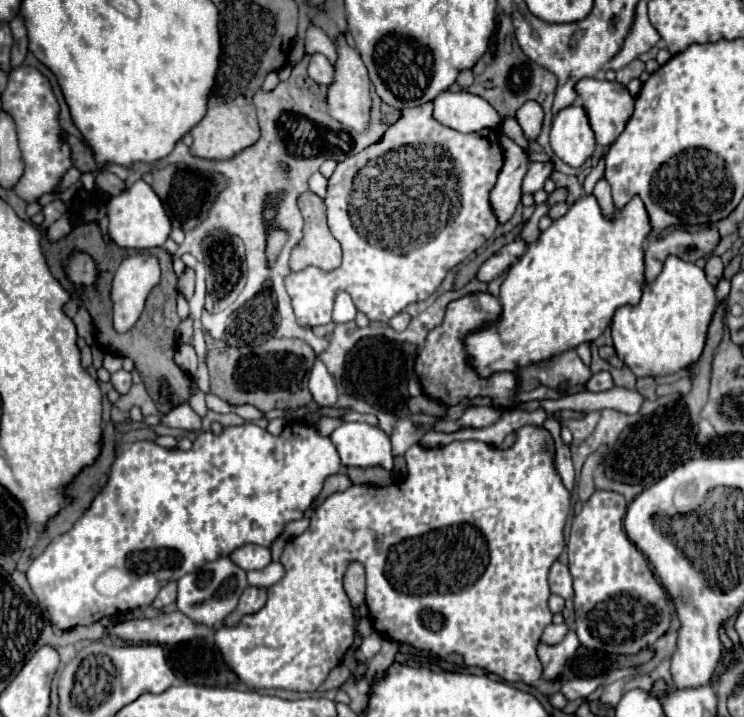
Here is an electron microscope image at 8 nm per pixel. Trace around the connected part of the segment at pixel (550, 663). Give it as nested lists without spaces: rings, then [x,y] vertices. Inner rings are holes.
[[[571,630],[559,644],[545,644],[541,642],[537,646],[537,656],[543,664],[543,680],[557,680],[565,668],[565,662],[573,656],[577,650],[579,640],[575,630]]]

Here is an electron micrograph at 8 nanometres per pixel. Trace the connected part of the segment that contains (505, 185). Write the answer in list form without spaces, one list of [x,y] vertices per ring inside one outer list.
[[[507,138],[507,160],[499,172],[495,188],[491,190],[491,204],[495,208],[495,214],[499,216],[499,224],[507,222],[513,216],[521,200],[521,184],[531,166],[529,156],[529,148],[521,148],[515,142],[511,142],[511,138]]]

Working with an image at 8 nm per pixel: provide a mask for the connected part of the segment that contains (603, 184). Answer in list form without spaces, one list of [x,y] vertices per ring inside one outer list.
[[[601,178],[601,180],[595,184],[593,196],[597,198],[597,202],[599,202],[599,206],[601,206],[603,216],[611,220],[611,218],[615,216],[615,206],[613,206],[613,200],[611,200],[611,188],[609,188],[607,180],[603,180],[603,178]]]

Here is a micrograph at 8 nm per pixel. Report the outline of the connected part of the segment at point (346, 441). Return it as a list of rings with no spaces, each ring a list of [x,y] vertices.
[[[345,422],[331,432],[331,440],[343,466],[381,466],[393,470],[391,440],[379,426],[367,422]]]

